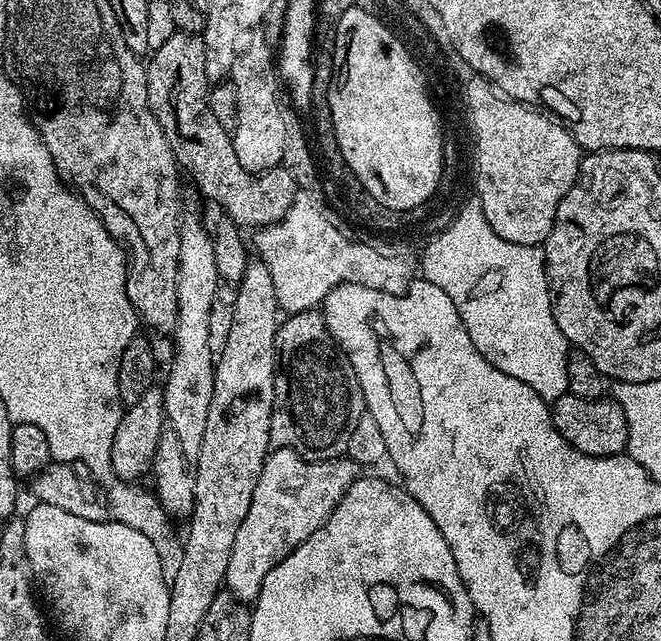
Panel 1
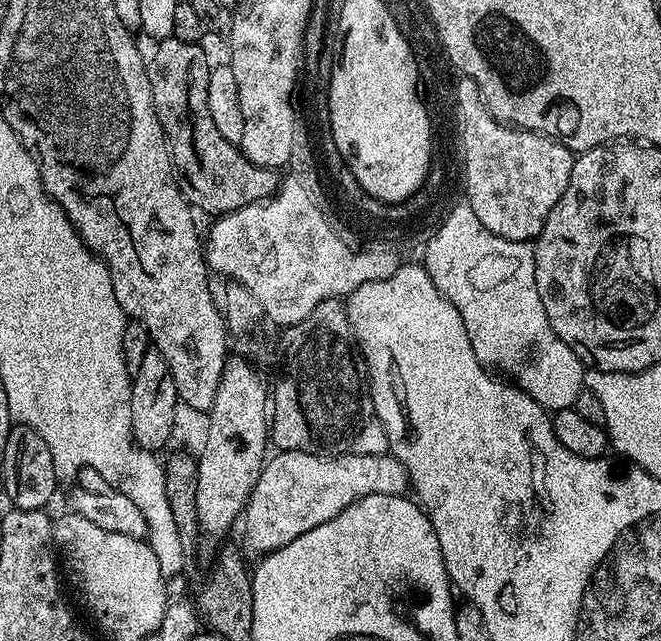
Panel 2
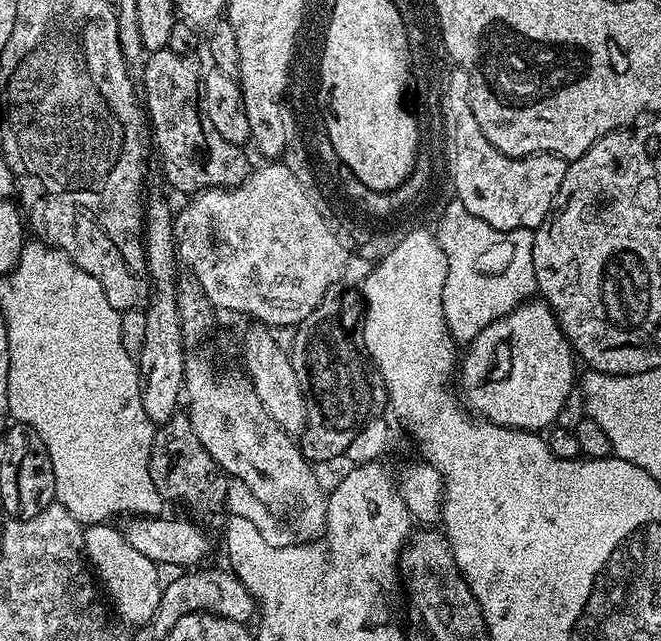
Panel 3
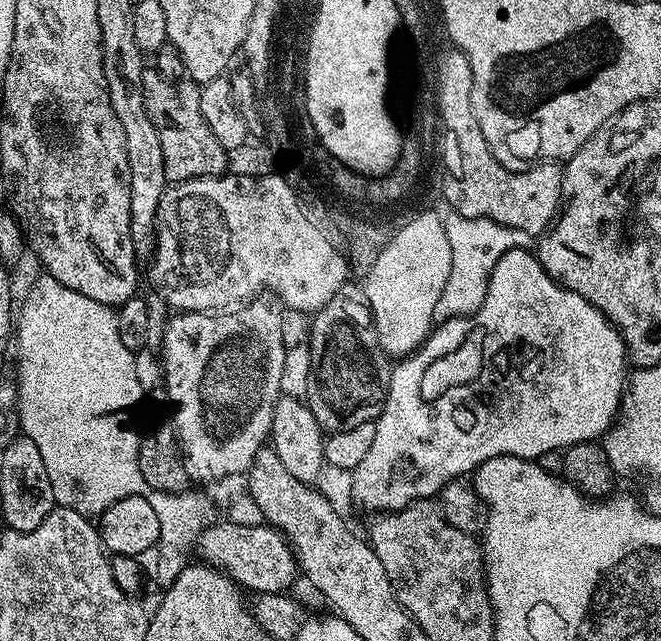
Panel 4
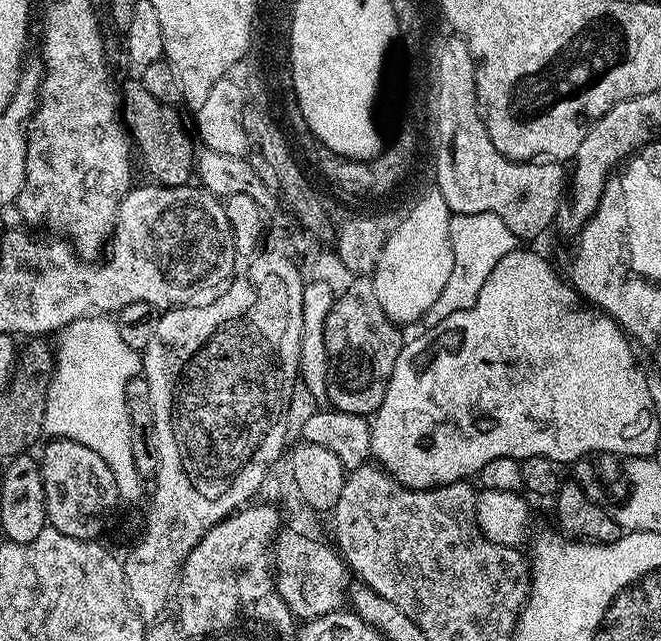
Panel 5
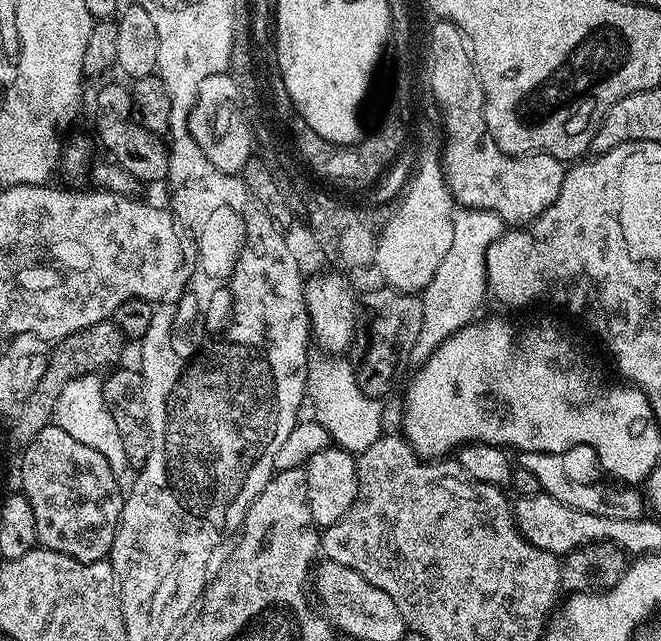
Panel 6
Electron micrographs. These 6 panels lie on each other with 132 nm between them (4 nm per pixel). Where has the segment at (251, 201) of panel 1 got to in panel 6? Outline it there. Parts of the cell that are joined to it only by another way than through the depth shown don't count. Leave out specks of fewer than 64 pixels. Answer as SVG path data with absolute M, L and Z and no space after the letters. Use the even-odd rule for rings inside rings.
M104 84L96 92L96 136L104 143L104 148L112 152L111 159L125 168L137 182L144 180L152 184L155 180L160 182L168 179L168 144L157 133L146 130L136 119L132 106L132 93L127 87L120 84Z

